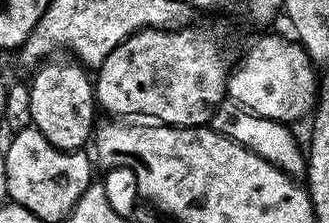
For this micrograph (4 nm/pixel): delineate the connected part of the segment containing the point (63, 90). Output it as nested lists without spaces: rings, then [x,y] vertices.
[[[41,62],[35,68],[36,76],[30,79],[32,126],[42,133],[42,137],[46,137],[46,141],[50,141],[50,145],[63,151],[79,151],[89,146],[98,123],[94,83],[79,62],[52,62]]]

